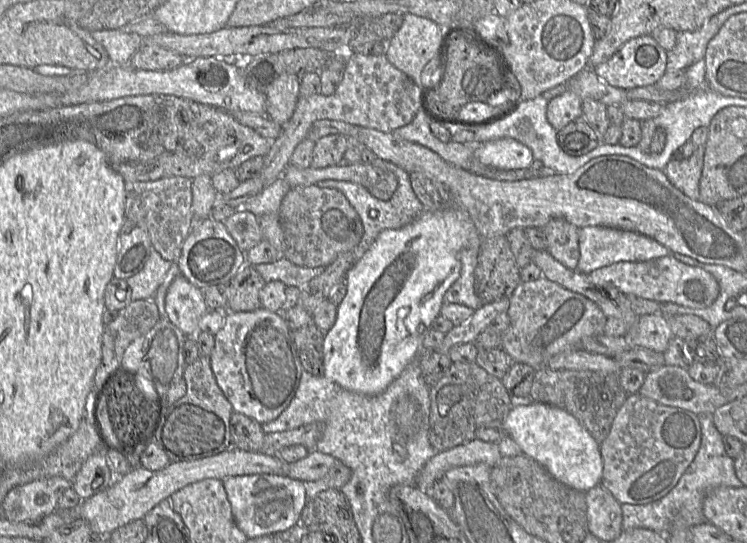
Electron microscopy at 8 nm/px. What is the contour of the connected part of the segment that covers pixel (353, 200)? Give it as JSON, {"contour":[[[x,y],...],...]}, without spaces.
{"contour":[[[378,157],[372,163],[372,165],[393,172],[398,179],[398,187],[391,199],[388,201],[382,201],[374,197],[365,187],[357,183],[340,180],[322,180],[316,184],[320,188],[337,189],[342,192],[348,199],[352,207],[356,210],[362,221],[364,233],[360,243],[353,249],[354,263],[359,260],[370,248],[370,246],[376,240],[377,236],[381,231],[385,229],[402,228],[410,224],[425,211],[423,205],[417,199],[412,189],[410,175],[407,171],[389,161],[383,160]]]}

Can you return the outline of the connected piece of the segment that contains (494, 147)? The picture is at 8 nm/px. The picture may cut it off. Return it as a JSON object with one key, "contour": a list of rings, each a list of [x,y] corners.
{"contour":[[[512,138],[479,144],[475,157],[482,164],[501,170],[527,169],[534,161],[530,148]]]}

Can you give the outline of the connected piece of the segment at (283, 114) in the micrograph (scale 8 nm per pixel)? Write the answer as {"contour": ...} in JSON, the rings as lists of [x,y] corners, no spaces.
{"contour":[[[294,74],[279,76],[266,92],[266,115],[283,126],[292,117],[300,96],[301,78]]]}

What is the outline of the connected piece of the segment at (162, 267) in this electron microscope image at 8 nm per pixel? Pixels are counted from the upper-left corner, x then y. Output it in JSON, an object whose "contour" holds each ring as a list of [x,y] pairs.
{"contour":[[[152,248],[143,268],[137,274],[126,279],[131,288],[131,299],[133,301],[154,299],[156,291],[172,263],[176,262],[164,259],[158,251]]]}

